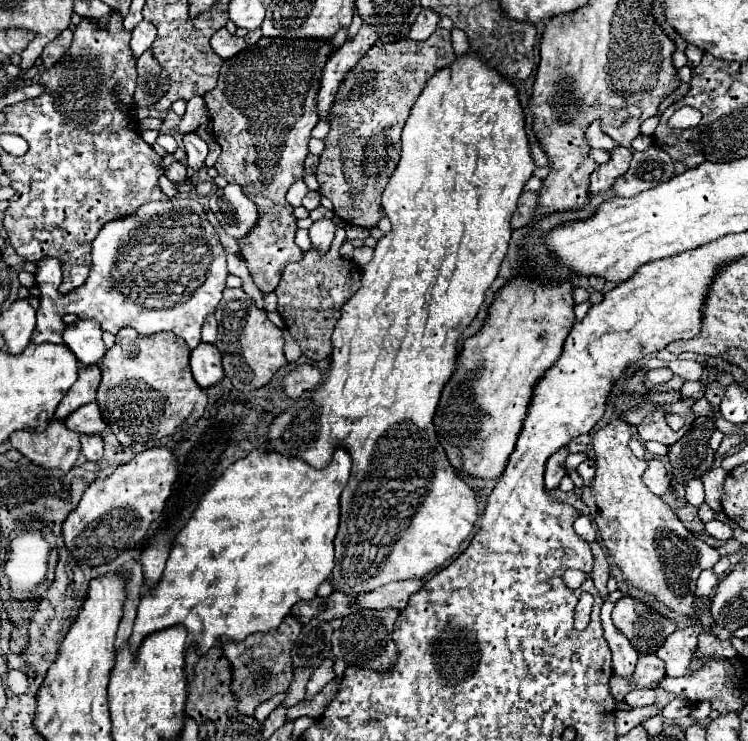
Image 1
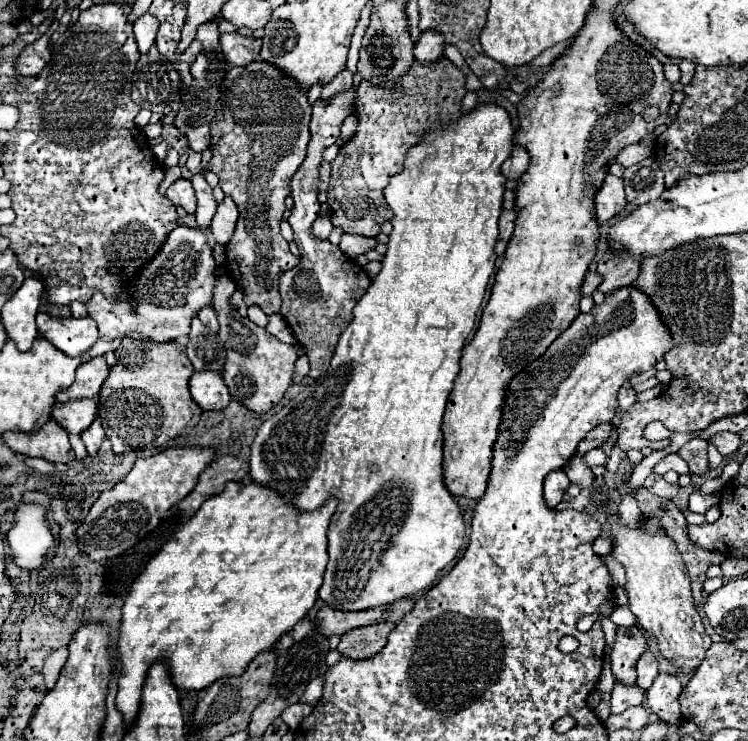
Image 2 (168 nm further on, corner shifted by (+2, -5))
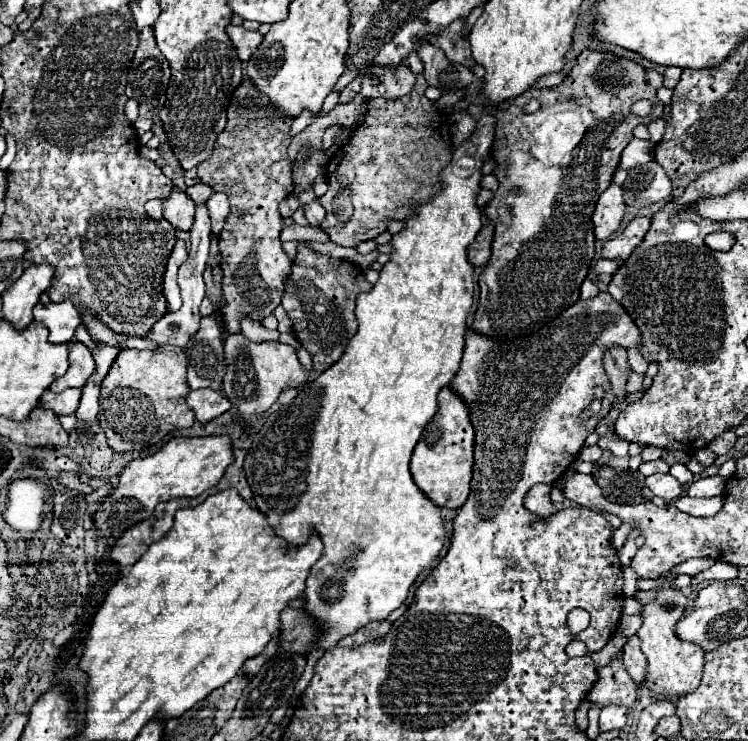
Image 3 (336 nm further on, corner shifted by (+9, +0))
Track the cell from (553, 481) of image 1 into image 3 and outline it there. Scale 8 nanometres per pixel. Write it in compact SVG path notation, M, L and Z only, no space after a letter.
M536 484L528 490L528 494L524 496L524 508L530 510L532 514L536 514L540 520L550 518L556 508L550 502L550 490L552 486L544 486L544 484Z

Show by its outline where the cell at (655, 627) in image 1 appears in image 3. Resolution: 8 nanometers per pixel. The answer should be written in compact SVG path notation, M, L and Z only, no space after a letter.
M622 654L616 656L608 666L600 668L598 674L600 674L600 680L596 682L594 690L588 694L588 702L600 708L610 704L620 704L630 708L636 702L638 684L624 670Z

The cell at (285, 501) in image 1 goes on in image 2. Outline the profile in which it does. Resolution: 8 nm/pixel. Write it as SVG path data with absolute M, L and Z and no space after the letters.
M255 481L251 483L227 483L225 489L217 495L207 497L207 501L199 507L199 511L173 535L171 543L169 541L161 547L161 551L147 563L145 571L135 579L135 583L131 585L131 591L125 599L123 605L123 621L121 621L121 631L119 631L119 655L121 655L121 663L123 663L123 675L119 677L119 693L117 693L117 709L123 713L125 717L125 725L131 723L131 719L135 719L135 711L139 711L139 695L141 695L141 687L143 687L143 679L147 675L147 667L157 661L159 657L165 657L169 667L171 667L171 677L173 683L179 689L185 691L201 691L205 687L209 687L215 679L221 679L225 675L241 675L245 671L245 665L263 649L269 649L283 633L291 631L291 627L297 625L297 621L301 621L307 611L315 605L317 599L317 591L323 583L323 575L325 575L325 565L327 565L327 527L331 521L331 515L335 513L337 501L335 497L327 499L319 509L315 511L301 511L297 509L293 503L289 503L277 489L267 487L267 485L259 485Z

